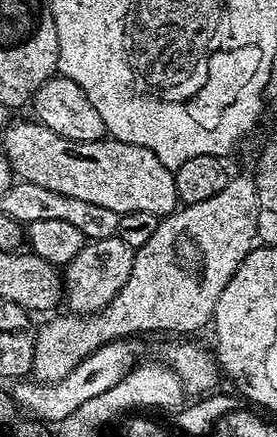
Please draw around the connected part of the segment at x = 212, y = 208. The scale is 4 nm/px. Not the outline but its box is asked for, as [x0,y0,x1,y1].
[32,177,259,383]

